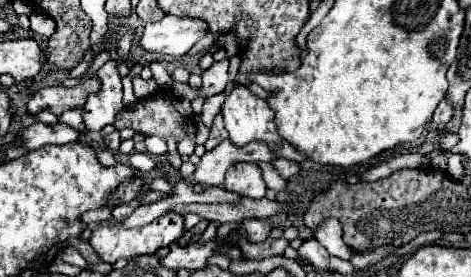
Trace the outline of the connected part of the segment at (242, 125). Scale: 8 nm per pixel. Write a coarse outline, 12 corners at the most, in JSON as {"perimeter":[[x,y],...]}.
{"perimeter":[[235,87],[221,113],[229,141],[265,141],[277,157],[305,161],[275,133],[273,111]]}

